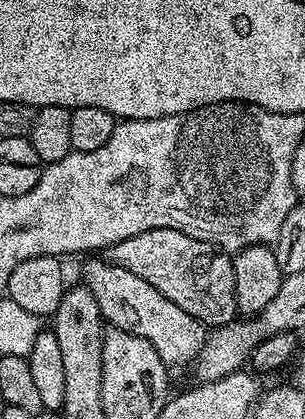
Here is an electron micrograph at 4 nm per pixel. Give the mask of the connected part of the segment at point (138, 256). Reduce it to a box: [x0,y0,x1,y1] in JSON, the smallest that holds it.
[108,229,239,328]

